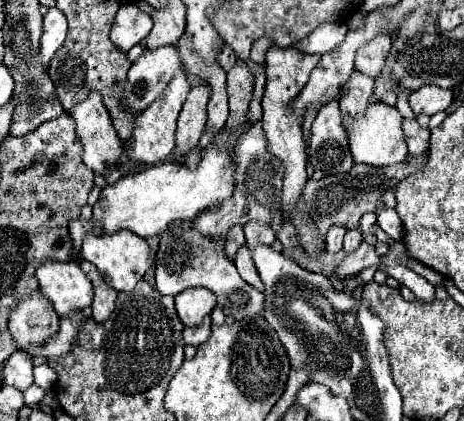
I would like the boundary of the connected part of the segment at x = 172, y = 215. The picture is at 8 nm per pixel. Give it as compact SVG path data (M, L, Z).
M207 147L197 169L189 169L179 163L159 163L145 167L135 175L127 175L113 185L101 189L99 201L93 205L93 223L101 227L103 233L115 233L119 229L129 229L139 237L161 235L171 221L191 221L199 211L209 205L229 199L233 195L233 169L227 151L217 147Z

